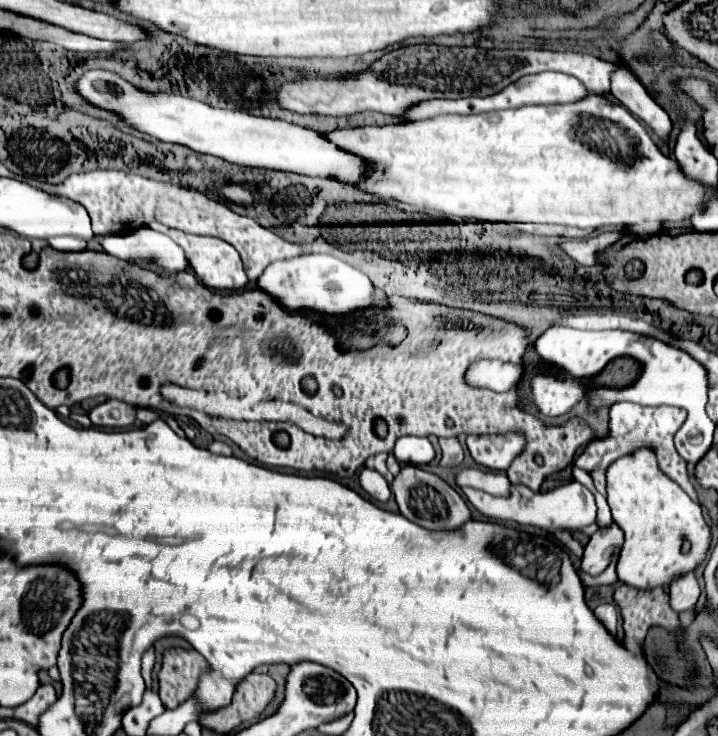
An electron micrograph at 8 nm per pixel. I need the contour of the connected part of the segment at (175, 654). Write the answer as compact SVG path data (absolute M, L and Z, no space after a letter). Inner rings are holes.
M183 648L165 650L159 672L159 696L163 704L173 710L195 696L203 672L209 672L209 664L199 656L199 652Z

